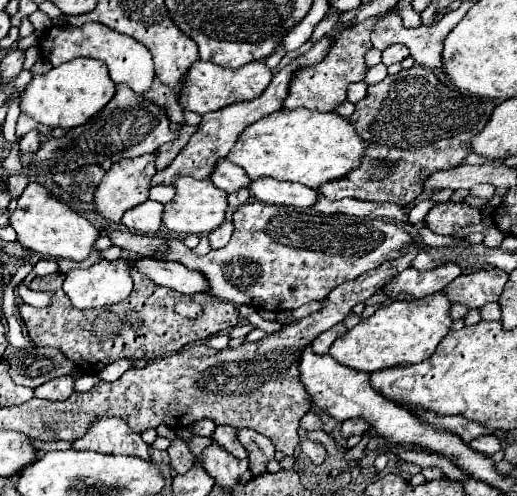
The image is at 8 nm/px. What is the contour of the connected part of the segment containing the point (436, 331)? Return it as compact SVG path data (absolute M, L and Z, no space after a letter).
M442 292L430 294L414 302L392 302L386 308L380 308L370 318L360 320L352 330L334 340L330 356L358 372L378 372L384 368L400 364L418 364L430 358L440 344L440 340L450 332L450 302Z

